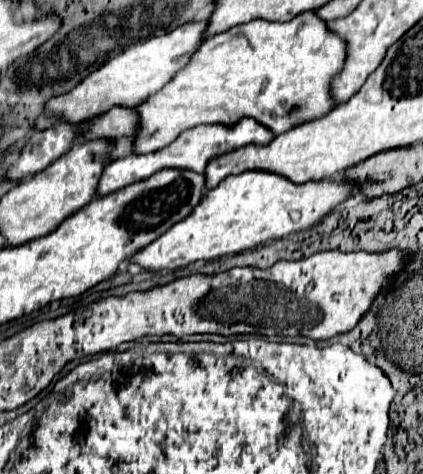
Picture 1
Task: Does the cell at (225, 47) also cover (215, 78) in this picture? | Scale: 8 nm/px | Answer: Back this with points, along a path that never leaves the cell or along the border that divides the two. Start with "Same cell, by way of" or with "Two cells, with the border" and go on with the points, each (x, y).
Same cell, by way of (217, 63)

